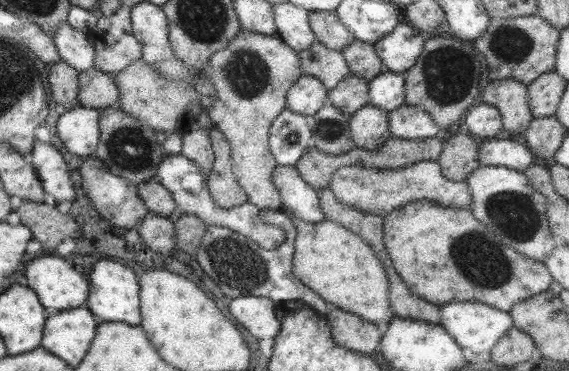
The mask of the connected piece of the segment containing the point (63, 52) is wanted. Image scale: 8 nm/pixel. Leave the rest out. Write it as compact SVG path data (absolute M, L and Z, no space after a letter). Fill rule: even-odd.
M67 20L58 24L51 38L60 56L60 61L67 63L78 72L85 72L95 67L92 40L87 38L86 33L72 28Z

